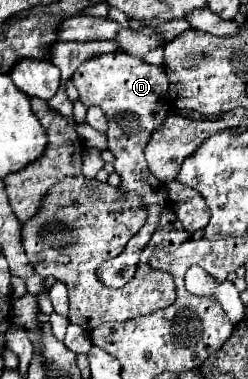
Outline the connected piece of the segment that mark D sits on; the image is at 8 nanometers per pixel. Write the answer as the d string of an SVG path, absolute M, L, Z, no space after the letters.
M120 51L120 53L106 53L94 61L86 61L86 65L78 67L72 81L80 91L80 101L84 105L98 105L108 117L108 125L110 125L108 149L116 157L114 169L122 177L120 189L136 191L144 201L148 201L146 211L150 217L146 225L140 229L138 235L134 235L128 241L126 249L118 257L110 259L98 271L98 277L102 279L102 283L106 283L108 287L122 287L130 281L130 277L134 277L134 271L140 261L140 251L150 243L150 237L154 235L158 227L162 209L170 205L166 185L158 181L156 177L152 177L144 159L144 147L148 145L152 133L164 125L168 117L166 113L170 111L170 103L168 103L170 79L166 77L162 67L150 65L146 61L140 61L138 57L130 57L128 53Z

